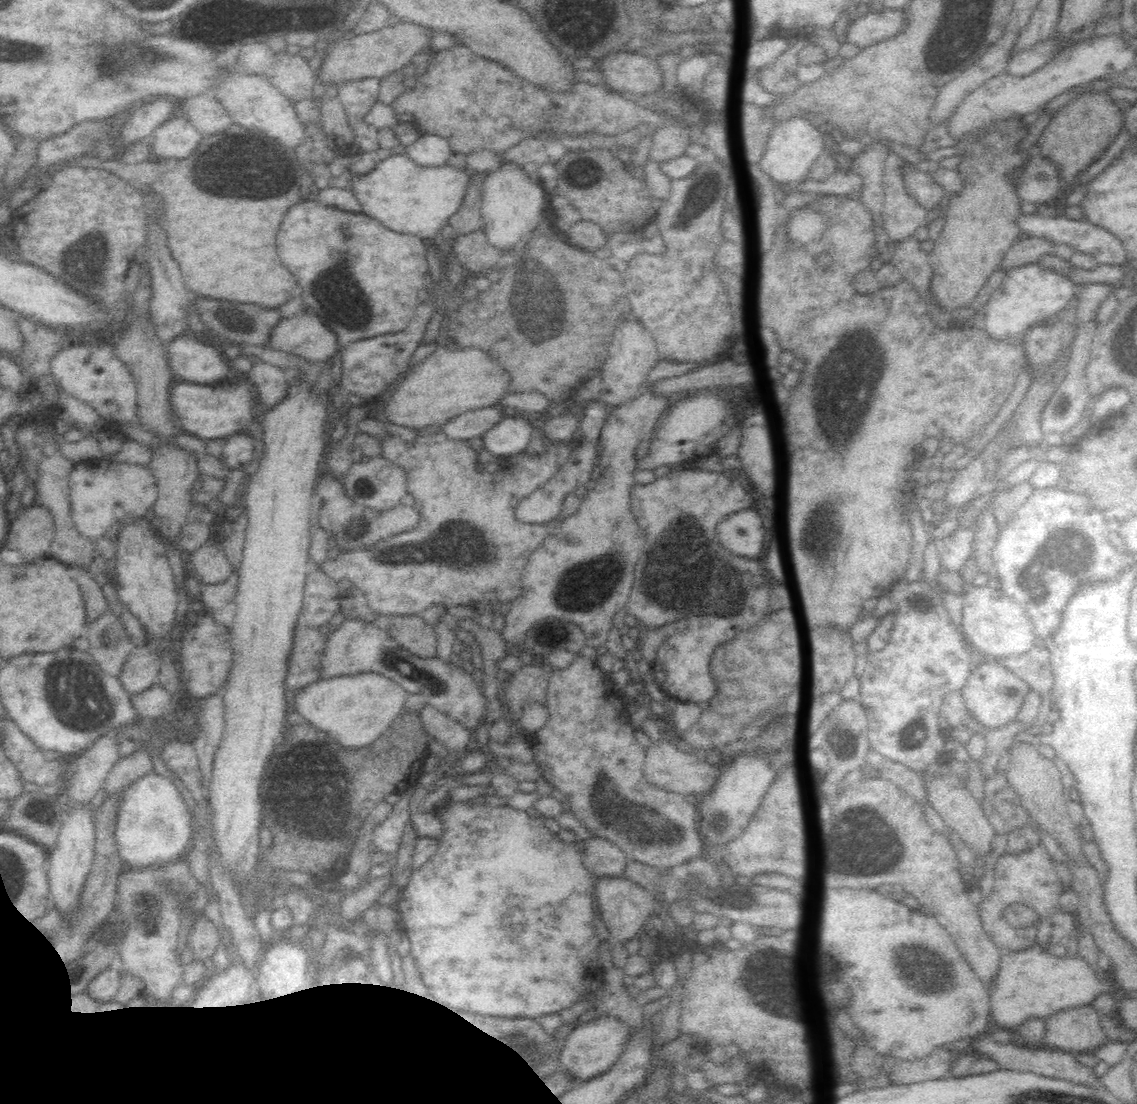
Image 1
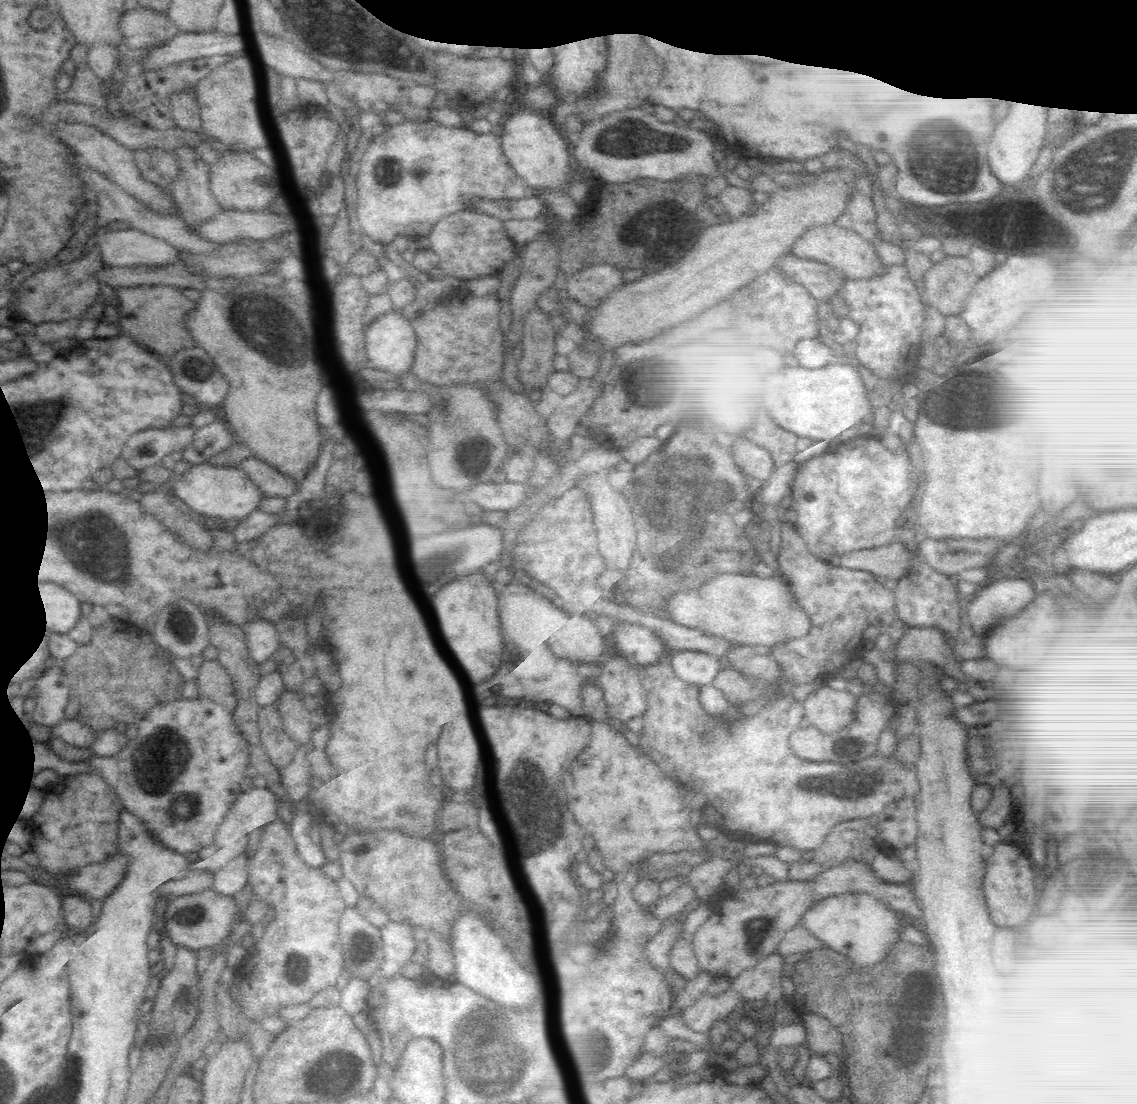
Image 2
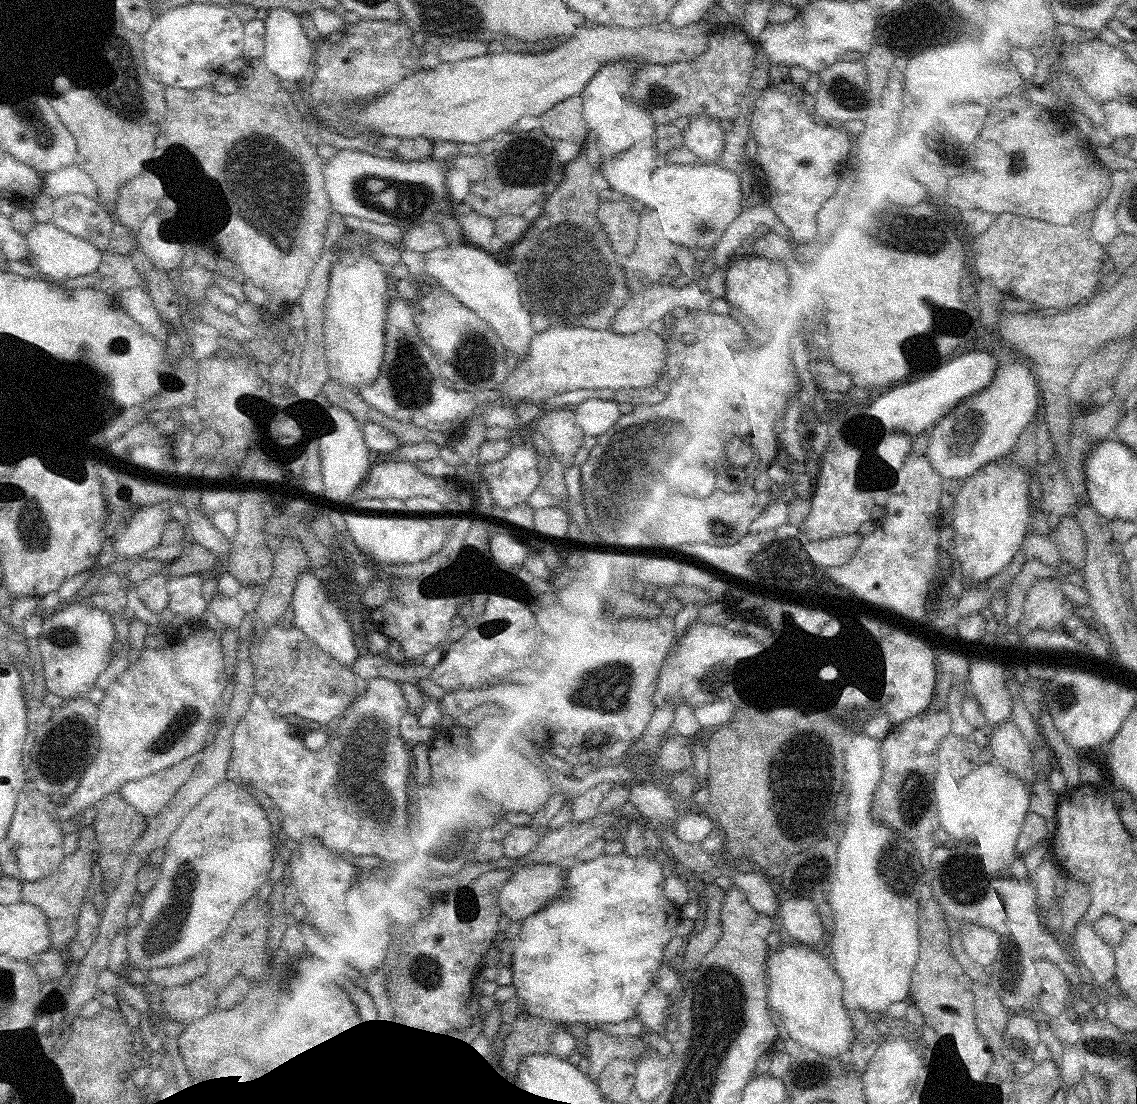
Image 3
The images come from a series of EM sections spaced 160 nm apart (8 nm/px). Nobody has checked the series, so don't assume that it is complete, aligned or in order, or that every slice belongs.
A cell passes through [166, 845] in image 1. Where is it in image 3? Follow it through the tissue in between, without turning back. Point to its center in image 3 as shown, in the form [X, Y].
[989, 808]

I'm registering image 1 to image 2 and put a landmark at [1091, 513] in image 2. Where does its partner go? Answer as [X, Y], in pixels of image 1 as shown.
[121, 284]

